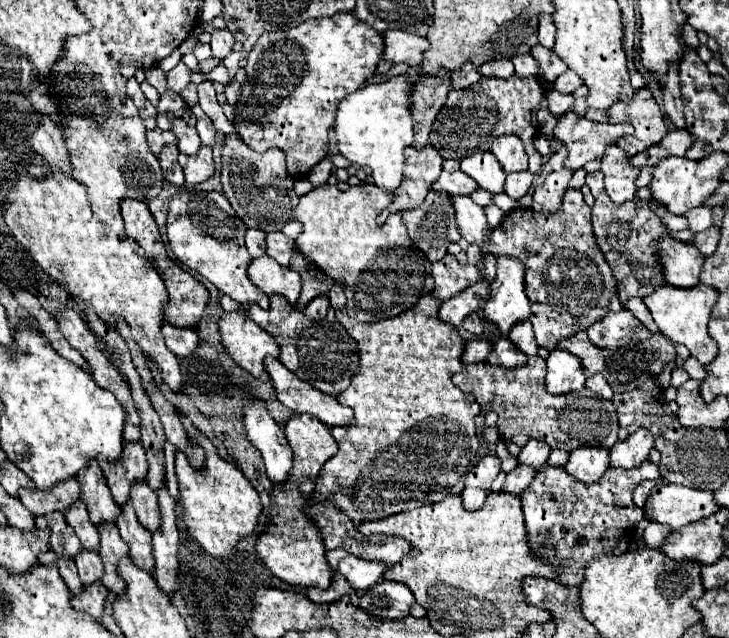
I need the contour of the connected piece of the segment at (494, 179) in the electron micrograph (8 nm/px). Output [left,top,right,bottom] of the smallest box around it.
[460,153,506,195]

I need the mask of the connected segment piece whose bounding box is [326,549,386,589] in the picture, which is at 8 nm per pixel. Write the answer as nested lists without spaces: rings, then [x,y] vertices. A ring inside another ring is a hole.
[[[344,549],[326,551],[328,565],[334,567],[334,571],[342,573],[350,587],[354,589],[368,589],[374,583],[382,579],[382,573],[386,571],[386,565],[380,561],[366,561],[354,555],[348,555]]]

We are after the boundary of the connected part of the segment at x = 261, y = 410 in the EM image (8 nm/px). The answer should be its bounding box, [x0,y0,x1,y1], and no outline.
[244,405,292,483]

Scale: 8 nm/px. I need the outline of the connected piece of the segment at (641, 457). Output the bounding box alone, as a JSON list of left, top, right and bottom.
[610,429,654,469]

